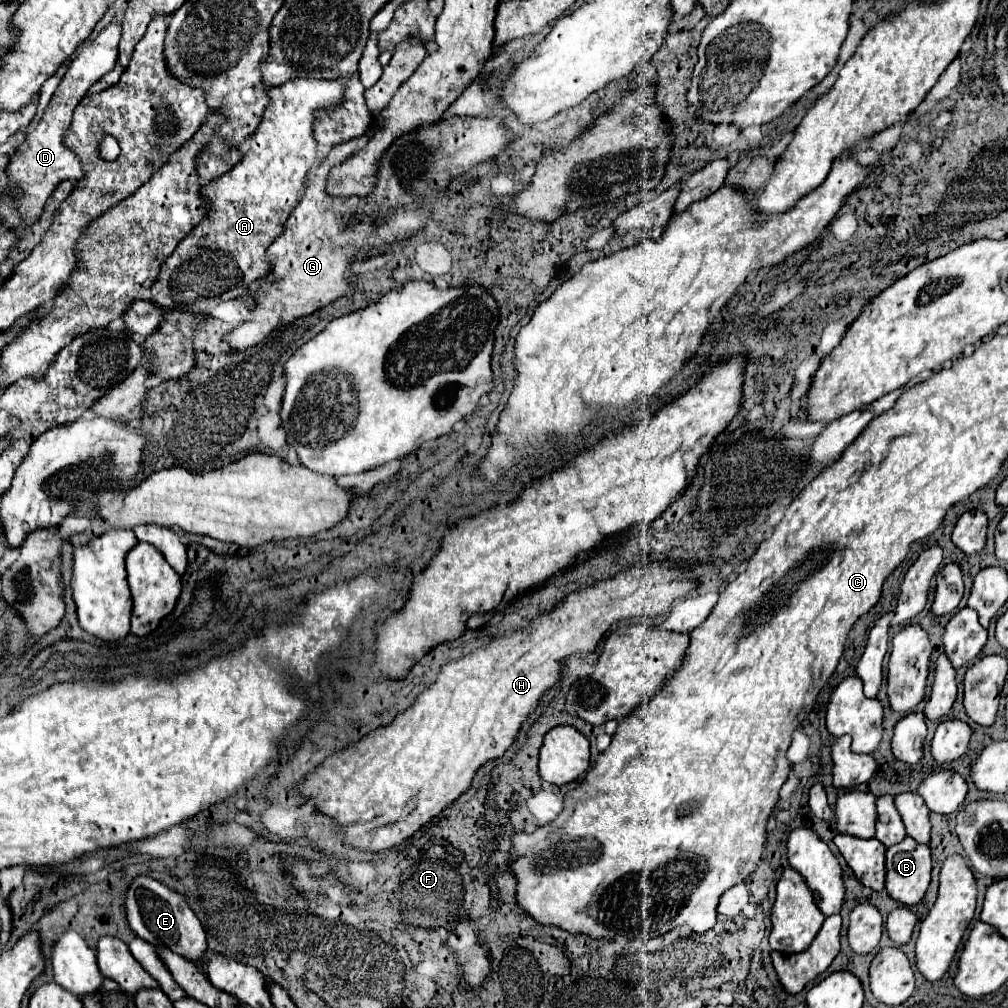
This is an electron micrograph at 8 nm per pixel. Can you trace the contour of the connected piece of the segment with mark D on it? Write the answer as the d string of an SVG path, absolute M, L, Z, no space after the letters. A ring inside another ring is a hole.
M110 22L92 42L88 42L80 50L76 60L72 60L72 64L68 66L68 72L64 74L60 86L56 88L56 92L54 92L42 120L38 122L36 130L32 130L26 136L26 144L18 146L14 156L10 158L10 164L8 164L6 172L12 178L12 182L22 184L22 194L18 196L18 204L20 204L20 214L28 224L36 222L36 218L42 214L42 208L44 208L46 200L52 196L54 188L62 180L76 182L76 180L82 178L82 162L72 150L66 150L66 146L62 142L62 136L70 128L72 112L78 106L78 102L86 96L88 88L94 86L104 74L108 74L114 68L116 58L118 58L120 34L122 34L122 24L120 22Z

